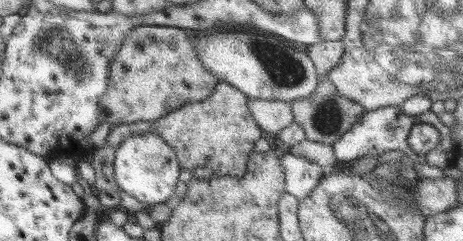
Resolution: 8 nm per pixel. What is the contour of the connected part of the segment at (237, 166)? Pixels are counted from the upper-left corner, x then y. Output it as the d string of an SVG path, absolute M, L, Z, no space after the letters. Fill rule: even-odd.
M218 81L214 92L203 101L185 104L155 121L148 122L146 120L141 120L140 122L116 125L111 128L106 142L107 144L110 144L112 148L117 149L118 145L122 144L125 138L128 138L133 134L154 132L161 136L168 146L171 146L174 149L181 170L183 168L194 170L200 166L210 168L216 176L242 177L243 174L246 174L247 160L249 159L250 153L254 151L254 144L262 138L262 129L256 124L256 121L248 108L248 101L249 98L243 92L240 92L231 84Z

